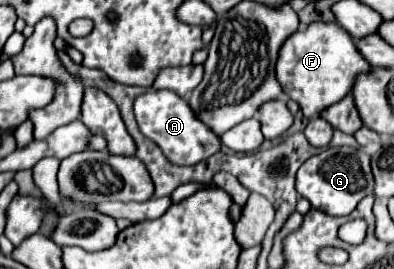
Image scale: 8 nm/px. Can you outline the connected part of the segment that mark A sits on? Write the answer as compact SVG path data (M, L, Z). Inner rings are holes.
M149 88L145 94L141 94L135 104L135 118L141 124L141 132L153 140L165 158L169 158L171 164L177 166L195 166L201 160L213 156L215 152L221 150L221 138L205 126L189 106L185 98L177 98L173 90L153 90Z

